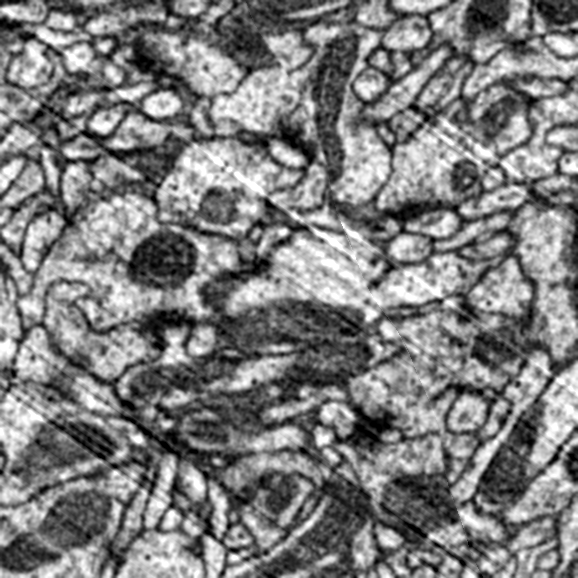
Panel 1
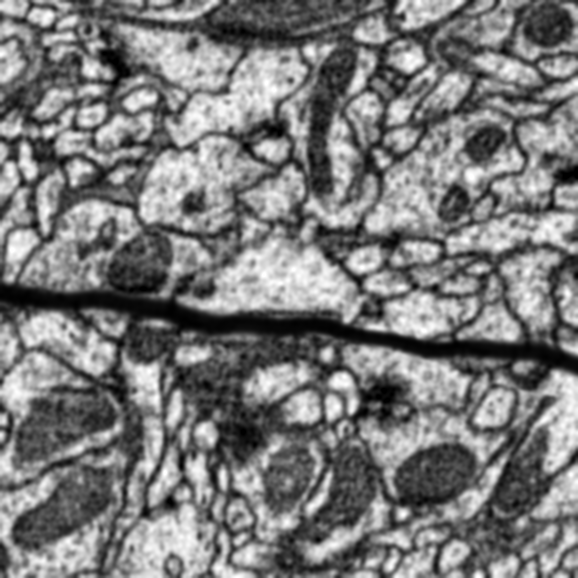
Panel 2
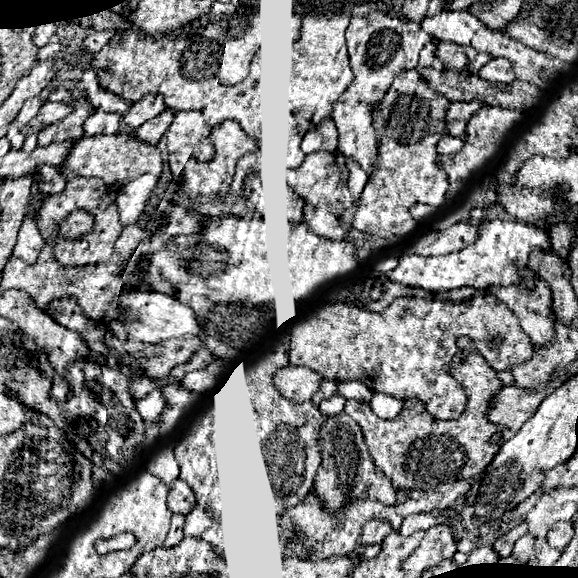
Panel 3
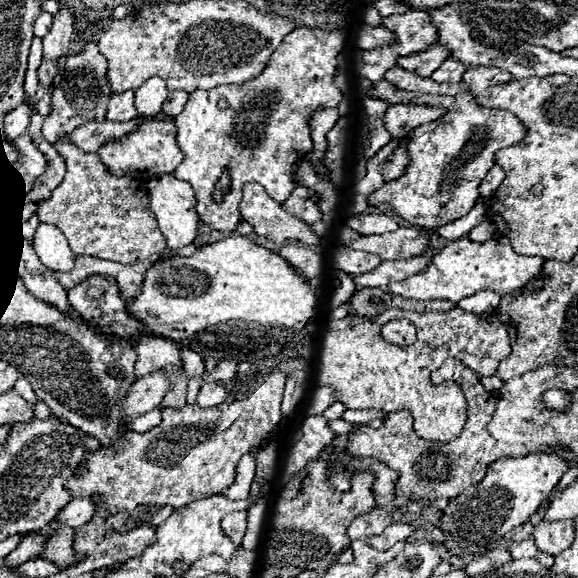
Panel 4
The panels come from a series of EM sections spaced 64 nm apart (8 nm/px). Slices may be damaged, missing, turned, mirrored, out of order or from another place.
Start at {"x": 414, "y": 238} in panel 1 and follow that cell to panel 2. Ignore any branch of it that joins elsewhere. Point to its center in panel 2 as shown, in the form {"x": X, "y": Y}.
{"x": 388, "y": 283}

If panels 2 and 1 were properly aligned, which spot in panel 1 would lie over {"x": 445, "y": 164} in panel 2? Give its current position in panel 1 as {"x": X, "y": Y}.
{"x": 452, "y": 140}

